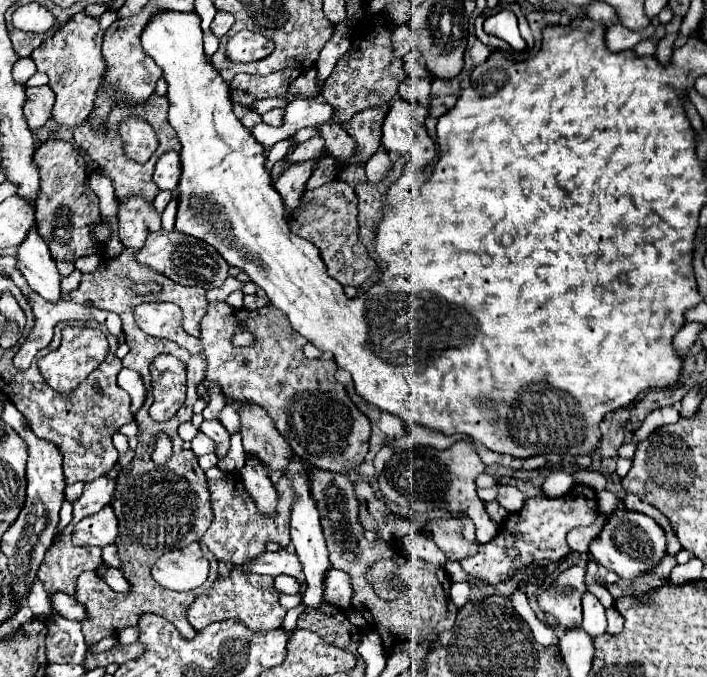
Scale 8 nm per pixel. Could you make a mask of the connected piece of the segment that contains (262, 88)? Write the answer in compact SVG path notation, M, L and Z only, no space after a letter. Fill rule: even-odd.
M282 69L276 73L270 73L266 77L260 75L236 75L236 79L230 85L232 97L236 97L236 103L242 107L250 107L254 99L264 97L290 97L290 83L294 79L292 69Z

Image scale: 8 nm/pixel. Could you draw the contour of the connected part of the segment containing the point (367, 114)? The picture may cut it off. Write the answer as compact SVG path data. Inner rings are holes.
M378 105L370 107L366 111L360 111L354 115L354 119L346 121L342 127L352 135L358 143L358 153L348 159L348 165L352 163L366 163L372 153L378 151L380 139L382 139L382 119L386 117L386 107L388 105Z

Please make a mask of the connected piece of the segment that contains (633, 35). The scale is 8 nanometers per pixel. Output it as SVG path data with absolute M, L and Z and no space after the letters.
M614 23L608 27L606 33L606 45L610 51L624 51L624 49L632 49L636 43L648 39L654 35L654 27L646 27L646 31L630 31L620 23Z

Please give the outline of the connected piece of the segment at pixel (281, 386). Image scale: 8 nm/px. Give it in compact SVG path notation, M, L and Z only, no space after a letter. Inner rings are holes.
M142 303L134 309L134 319L146 335L170 339L194 355L204 351L208 359L206 379L218 381L230 399L262 407L292 451L308 465L324 471L350 471L364 461L368 453L370 419L358 411L344 385L334 379L334 373L338 371L336 361L306 359L302 347L308 341L292 329L286 313L278 311L274 305L248 313L244 309L232 311L226 303L210 303L200 325L202 337L198 339L182 329L182 311L174 303ZM236 323L246 323L246 329L254 335L254 347L230 345Z

